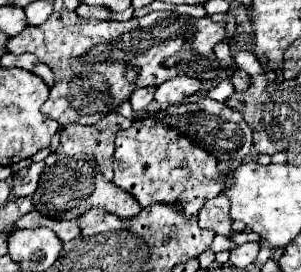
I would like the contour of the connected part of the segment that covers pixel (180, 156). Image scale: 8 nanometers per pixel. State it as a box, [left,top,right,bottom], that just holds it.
[112,117,222,215]

